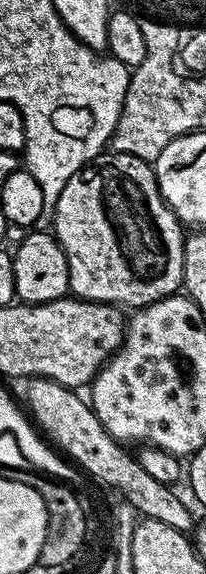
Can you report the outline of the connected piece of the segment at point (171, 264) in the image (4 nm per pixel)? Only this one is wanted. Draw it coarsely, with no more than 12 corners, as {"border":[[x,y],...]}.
{"border":[[103,152],[52,232],[73,296],[179,292],[184,226],[151,162]]}

